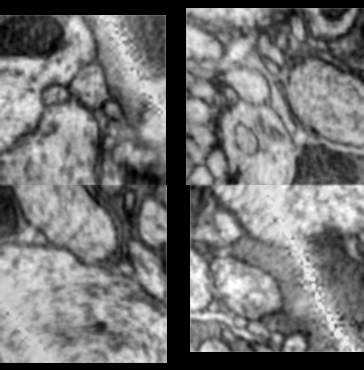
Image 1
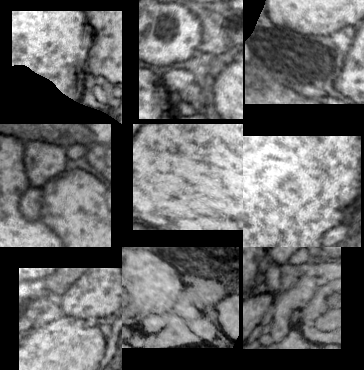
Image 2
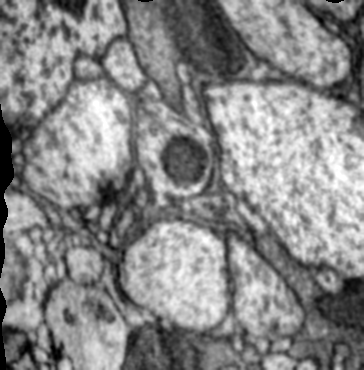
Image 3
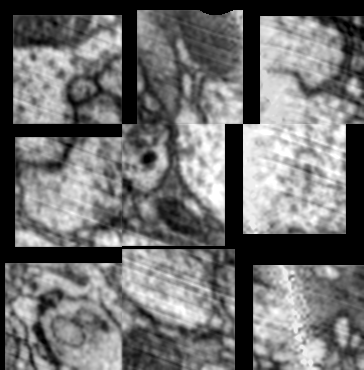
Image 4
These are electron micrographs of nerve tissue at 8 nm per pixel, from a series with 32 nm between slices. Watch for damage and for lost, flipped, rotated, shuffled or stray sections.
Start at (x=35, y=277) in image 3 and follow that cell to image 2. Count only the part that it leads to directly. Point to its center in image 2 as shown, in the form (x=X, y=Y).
(x=298, y=296)

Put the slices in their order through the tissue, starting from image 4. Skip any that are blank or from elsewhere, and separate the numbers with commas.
4, 2, 1, 3

